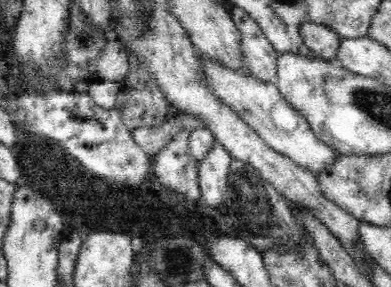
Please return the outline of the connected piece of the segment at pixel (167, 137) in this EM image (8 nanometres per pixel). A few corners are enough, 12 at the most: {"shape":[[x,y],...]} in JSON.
{"shape":[[179,113],[158,127],[131,130],[135,144],[150,157],[179,131],[206,127]]}

